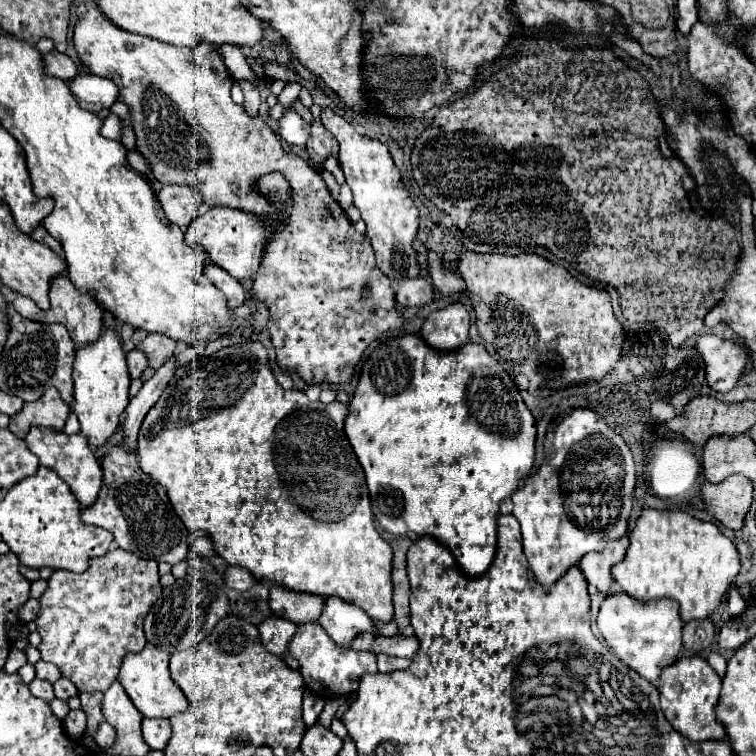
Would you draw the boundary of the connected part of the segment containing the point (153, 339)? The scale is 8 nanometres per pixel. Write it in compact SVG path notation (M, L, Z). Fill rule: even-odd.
M140 329L134 331L132 341L134 341L136 349L140 349L148 355L150 367L154 367L154 369L158 369L176 349L174 339L168 339L166 335L160 335L160 333L146 333Z

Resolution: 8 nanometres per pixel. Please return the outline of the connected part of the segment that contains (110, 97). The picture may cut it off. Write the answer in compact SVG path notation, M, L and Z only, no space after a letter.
M78 75L70 83L70 91L78 99L82 109L100 113L102 109L110 109L118 101L118 89L110 79L98 75Z

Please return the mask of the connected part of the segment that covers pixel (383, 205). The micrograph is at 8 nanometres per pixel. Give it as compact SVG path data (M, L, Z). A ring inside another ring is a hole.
M332 109L322 111L322 125L338 139L340 153L338 163L344 171L346 183L354 193L354 207L360 211L362 221L366 223L370 243L376 251L378 267L392 279L410 279L418 277L418 261L416 261L416 249L412 245L416 231L418 231L418 207L414 199L410 197L408 189L402 183L400 171L396 169L390 151L384 143L378 139L370 139L366 135L360 135L354 131L354 127L344 119L338 117Z

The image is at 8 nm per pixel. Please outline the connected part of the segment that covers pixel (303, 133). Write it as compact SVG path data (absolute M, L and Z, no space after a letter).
M286 109L282 119L278 121L280 137L292 145L304 145L310 135L310 123L306 123L296 111Z

